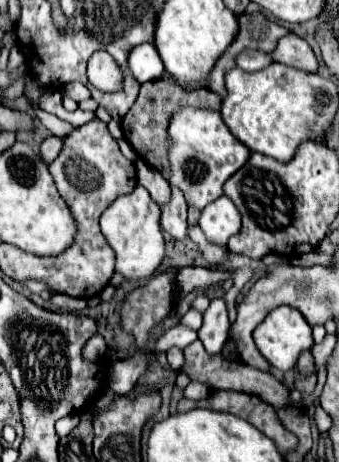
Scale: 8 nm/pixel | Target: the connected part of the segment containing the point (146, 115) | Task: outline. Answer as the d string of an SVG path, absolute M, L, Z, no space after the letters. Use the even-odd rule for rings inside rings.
M167 80L145 82L145 84L141 84L141 92L139 92L137 102L131 106L131 110L121 120L123 136L129 140L129 144L137 152L137 156L141 160L145 160L149 166L153 166L155 170L159 170L163 176L171 174L167 128L169 128L171 114L175 114L183 108L183 92L185 90L175 82L167 82ZM167 110L169 110L169 116L167 116Z

